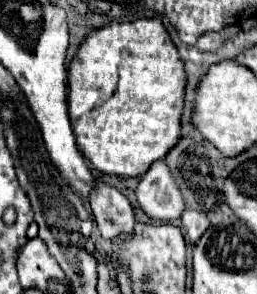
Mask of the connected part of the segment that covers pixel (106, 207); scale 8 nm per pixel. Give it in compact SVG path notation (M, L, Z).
M97 181L97 187L91 193L91 209L103 239L111 240L121 233L133 233L137 223L135 211L127 197L115 187Z

